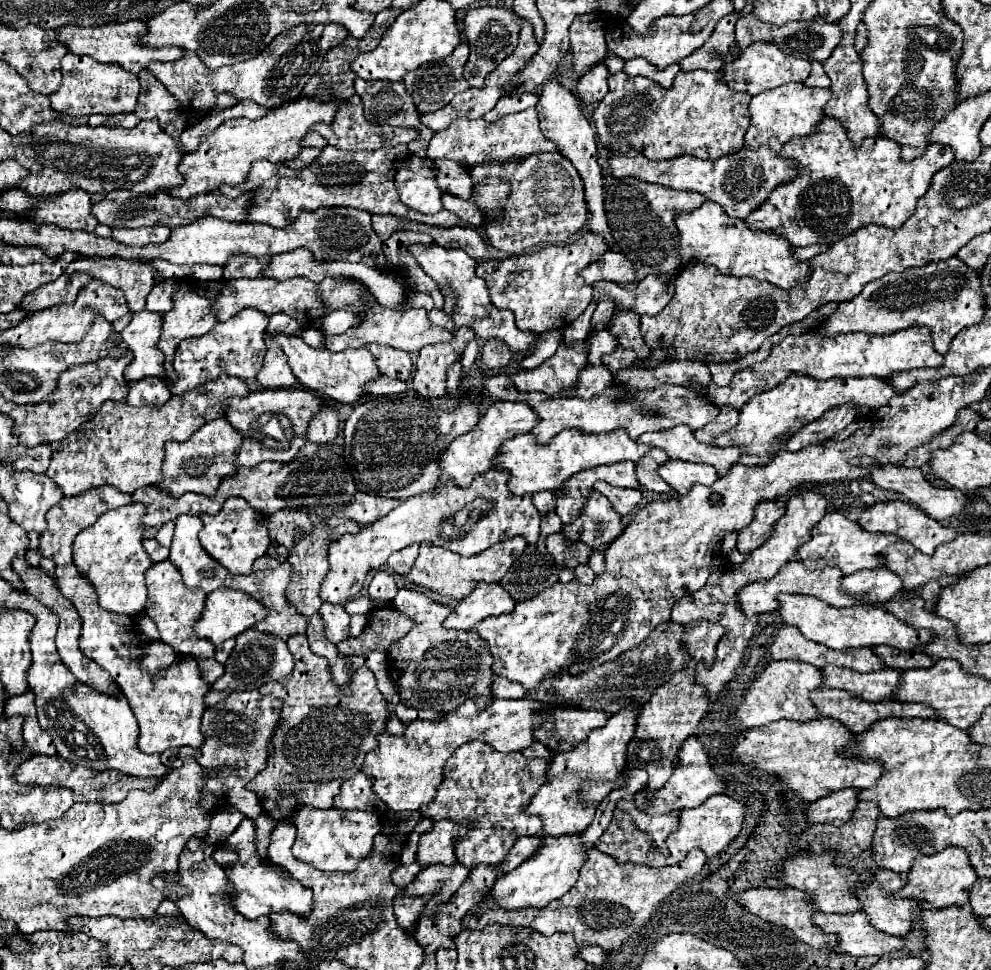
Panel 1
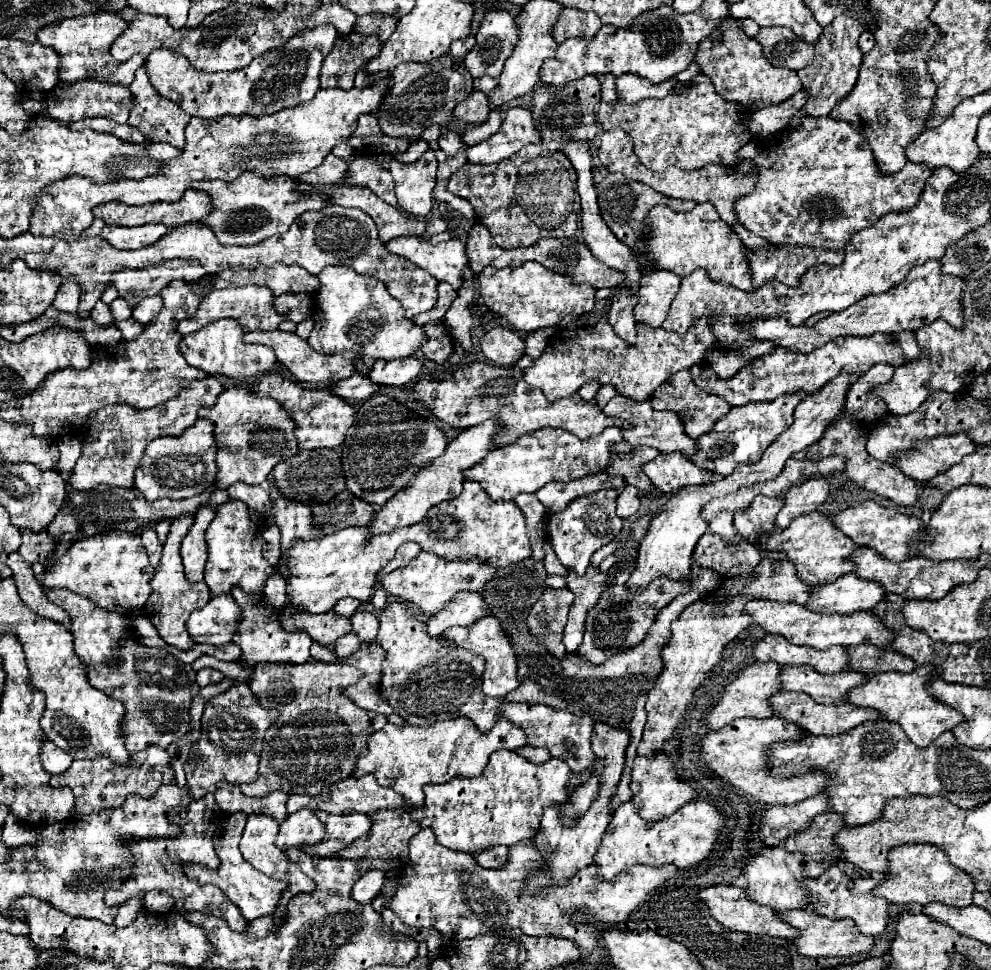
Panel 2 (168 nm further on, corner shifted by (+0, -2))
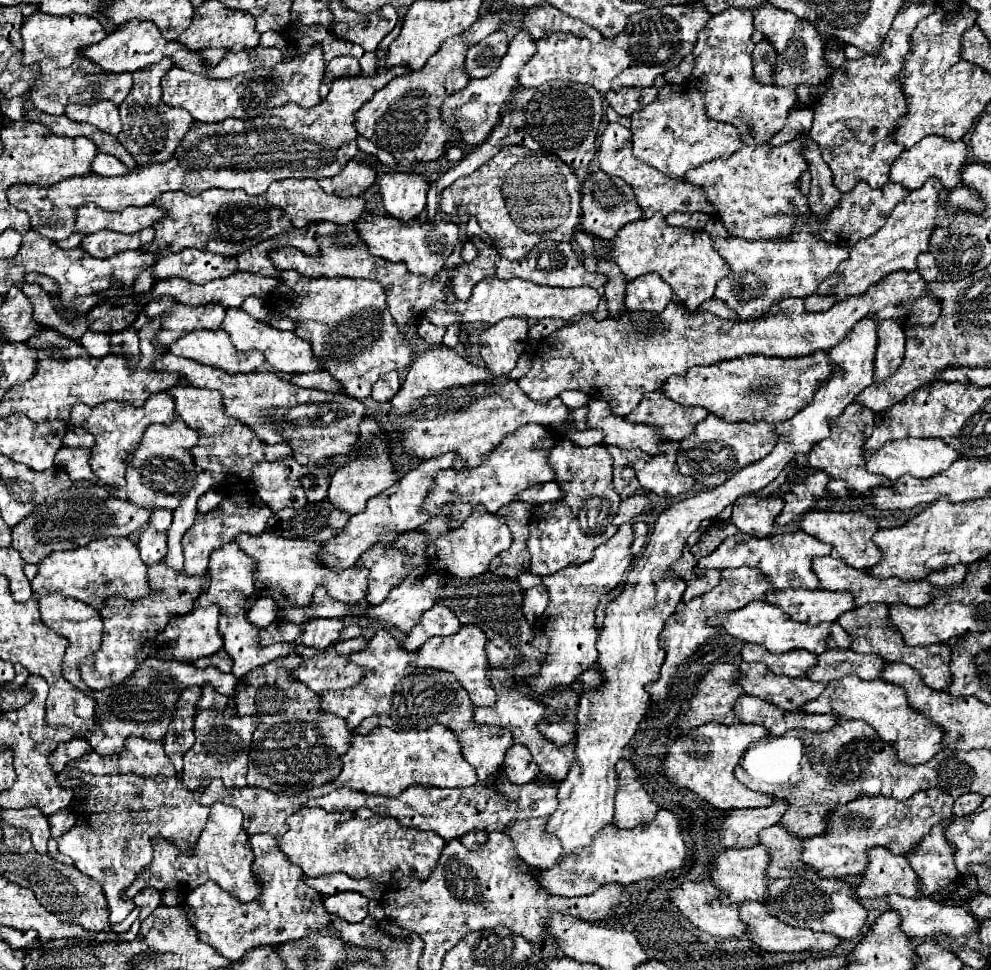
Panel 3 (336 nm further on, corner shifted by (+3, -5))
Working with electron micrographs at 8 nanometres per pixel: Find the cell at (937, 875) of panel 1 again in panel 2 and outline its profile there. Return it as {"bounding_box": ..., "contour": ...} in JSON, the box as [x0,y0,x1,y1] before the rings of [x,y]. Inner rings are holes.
{"bounding_box":[874,844,974,906],"contour":[[[904,844],[898,848],[892,848],[888,852],[888,872],[884,880],[874,888],[874,896],[886,898],[892,904],[930,904],[930,902],[942,902],[948,906],[970,906],[972,904],[972,892],[974,882],[972,878],[958,870],[948,856],[936,846],[924,846],[924,844]]]}

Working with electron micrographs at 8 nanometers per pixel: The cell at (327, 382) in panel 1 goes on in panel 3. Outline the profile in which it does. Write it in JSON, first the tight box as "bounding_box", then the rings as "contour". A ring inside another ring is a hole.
{"bounding_box":[221,309,323,375],"contour":[[[227,309],[227,315],[225,315],[225,321],[221,327],[231,335],[231,343],[235,345],[235,349],[239,349],[239,351],[259,349],[259,351],[263,351],[267,363],[279,373],[295,375],[295,373],[323,371],[323,361],[313,355],[309,341],[299,339],[293,331],[281,331],[281,329],[273,329],[265,323],[259,323],[251,315],[247,315],[243,309]]]}

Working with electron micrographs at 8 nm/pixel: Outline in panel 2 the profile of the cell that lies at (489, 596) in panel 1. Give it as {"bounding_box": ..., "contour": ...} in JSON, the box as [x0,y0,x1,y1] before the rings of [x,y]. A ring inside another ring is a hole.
{"bounding_box":[426,592,488,636],"contour":[[[458,592],[438,614],[428,620],[426,632],[428,636],[440,636],[446,628],[468,626],[486,614],[488,608],[478,592]]]}

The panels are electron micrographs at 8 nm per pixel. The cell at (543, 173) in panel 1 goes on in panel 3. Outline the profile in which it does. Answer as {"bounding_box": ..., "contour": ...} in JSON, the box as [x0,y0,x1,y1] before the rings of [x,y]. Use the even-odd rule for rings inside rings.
{"bounding_box":[439,145,581,259],"contour":[[[521,145],[501,149],[473,175],[457,179],[441,191],[439,209],[447,215],[473,215],[491,237],[501,257],[523,259],[541,239],[571,241],[581,215],[581,183],[557,155],[529,151]]]}

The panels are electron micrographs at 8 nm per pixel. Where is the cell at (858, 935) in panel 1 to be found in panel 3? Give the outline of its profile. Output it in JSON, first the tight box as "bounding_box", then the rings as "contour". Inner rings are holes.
{"bounding_box":[741,903,841,953],"contour":[[[741,903],[741,919],[747,923],[747,935],[753,937],[753,943],[763,951],[781,951],[781,953],[831,953],[841,945],[837,935],[817,933],[803,927],[793,927],[779,921],[775,915],[767,913],[767,907],[761,903]]]}

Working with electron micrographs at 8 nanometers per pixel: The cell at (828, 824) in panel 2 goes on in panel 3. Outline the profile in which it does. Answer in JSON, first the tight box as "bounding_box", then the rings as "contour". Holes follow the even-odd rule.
{"bounding_box":[761,823,809,879],"contour":[[[781,823],[761,831],[761,843],[769,847],[769,853],[773,857],[773,863],[769,865],[769,871],[767,871],[771,879],[789,877],[809,869],[801,859],[803,839],[789,833]]]}

